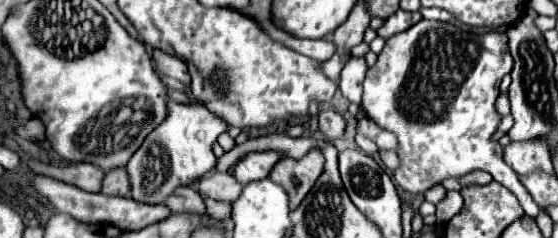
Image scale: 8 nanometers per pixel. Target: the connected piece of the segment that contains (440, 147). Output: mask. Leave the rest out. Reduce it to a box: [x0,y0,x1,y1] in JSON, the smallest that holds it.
[361,20,539,218]

